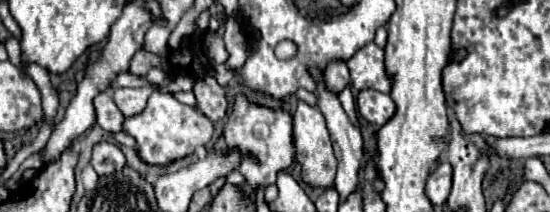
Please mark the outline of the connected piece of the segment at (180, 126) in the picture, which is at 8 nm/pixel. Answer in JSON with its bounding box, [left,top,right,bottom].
[124,92,212,164]

